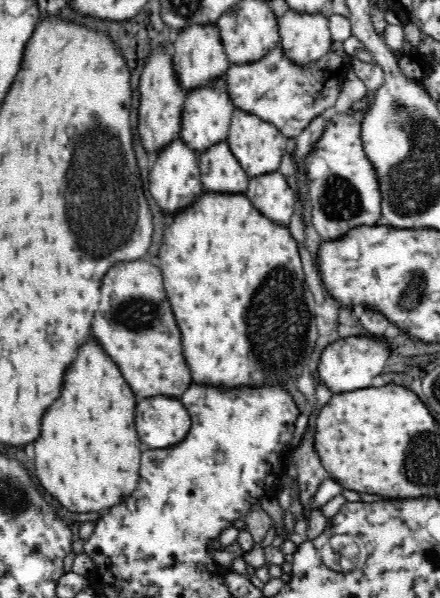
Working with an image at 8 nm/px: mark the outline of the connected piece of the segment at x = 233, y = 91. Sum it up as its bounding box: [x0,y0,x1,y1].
[222,46,351,138]

